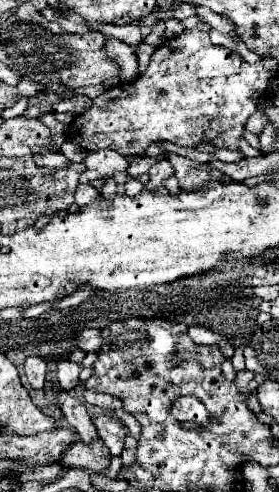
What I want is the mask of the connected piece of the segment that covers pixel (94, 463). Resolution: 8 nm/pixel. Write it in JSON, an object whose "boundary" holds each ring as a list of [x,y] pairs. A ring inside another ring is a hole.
{"boundary":[[[100,439],[92,441],[90,445],[78,441],[70,449],[66,449],[62,465],[68,469],[88,469],[92,475],[102,475],[102,469],[108,469],[110,465],[110,451],[106,449],[106,445],[102,445]]]}

